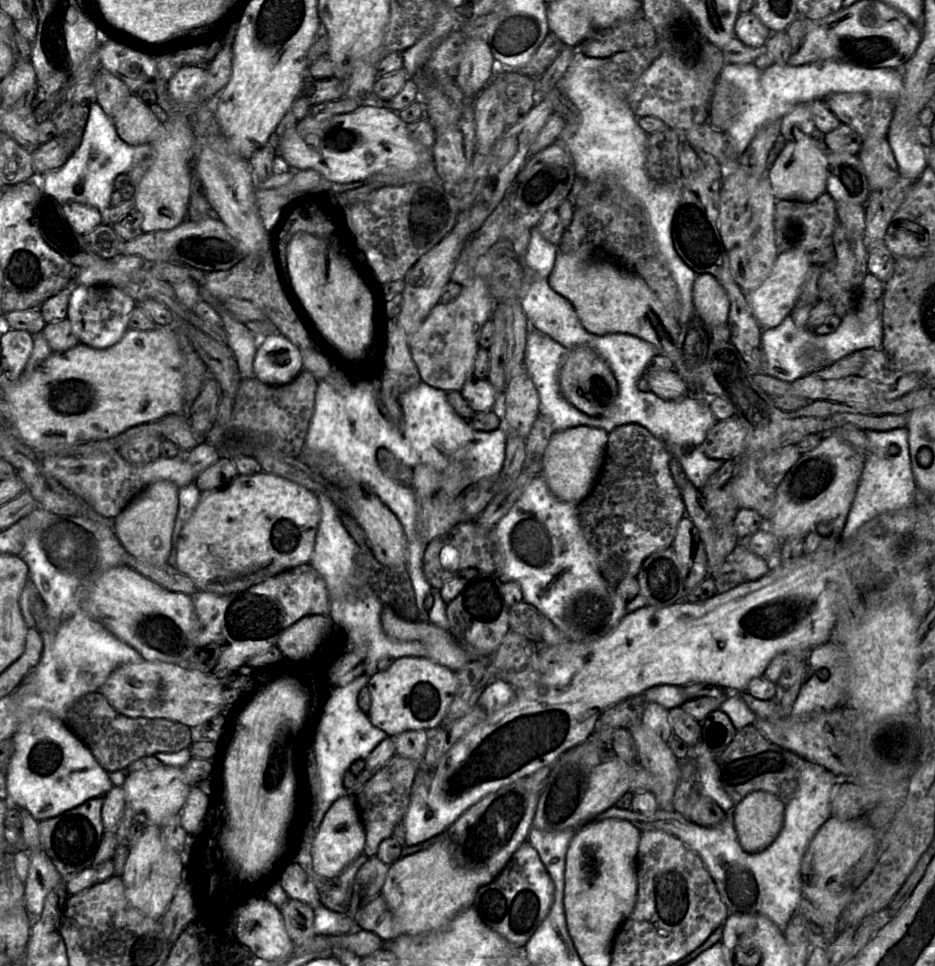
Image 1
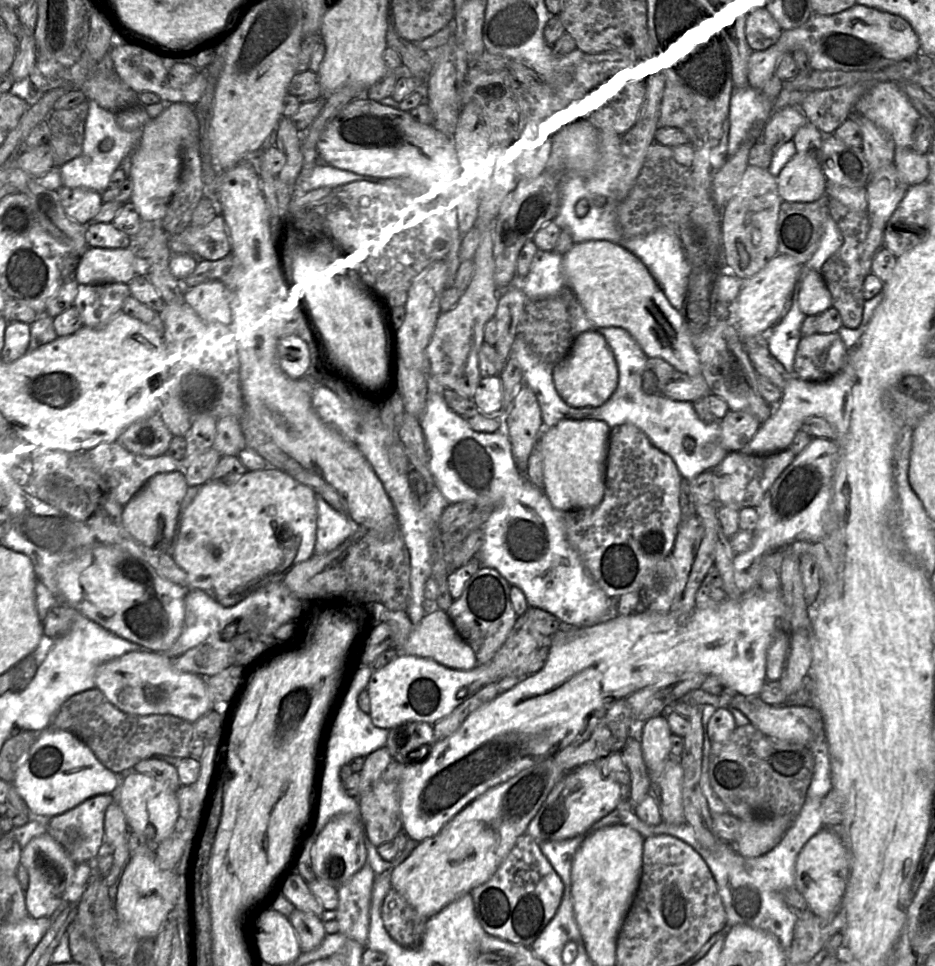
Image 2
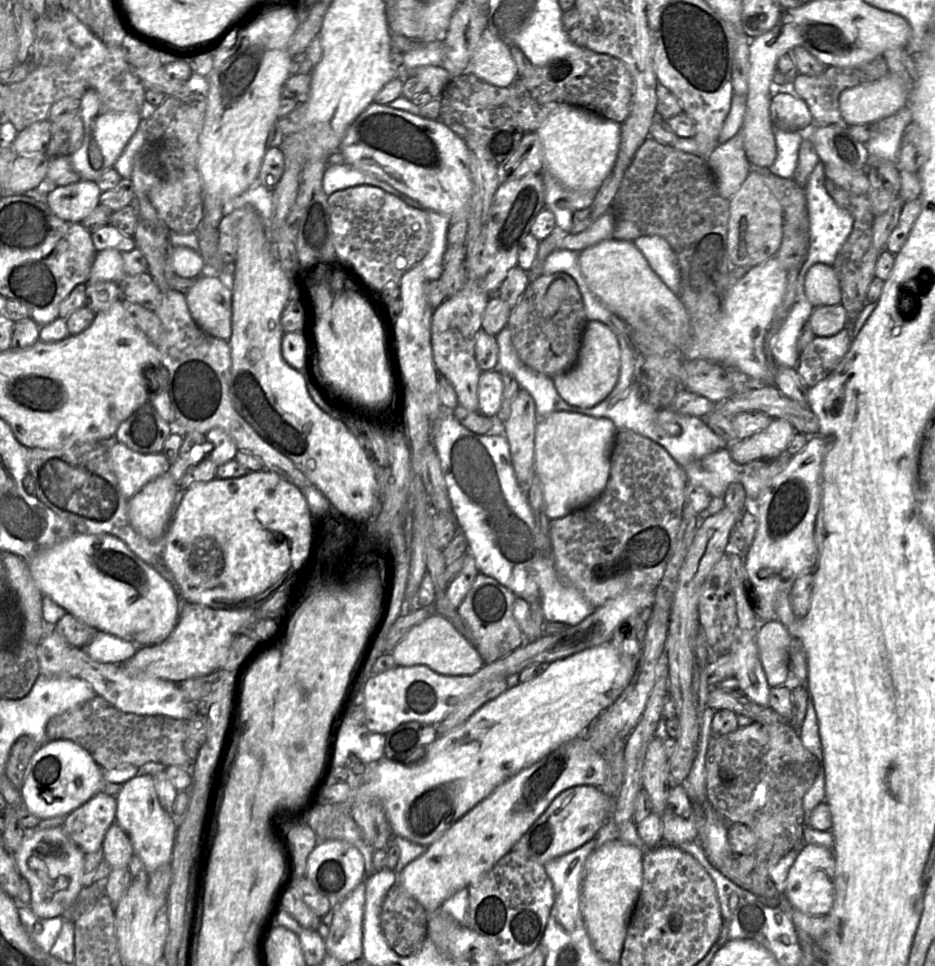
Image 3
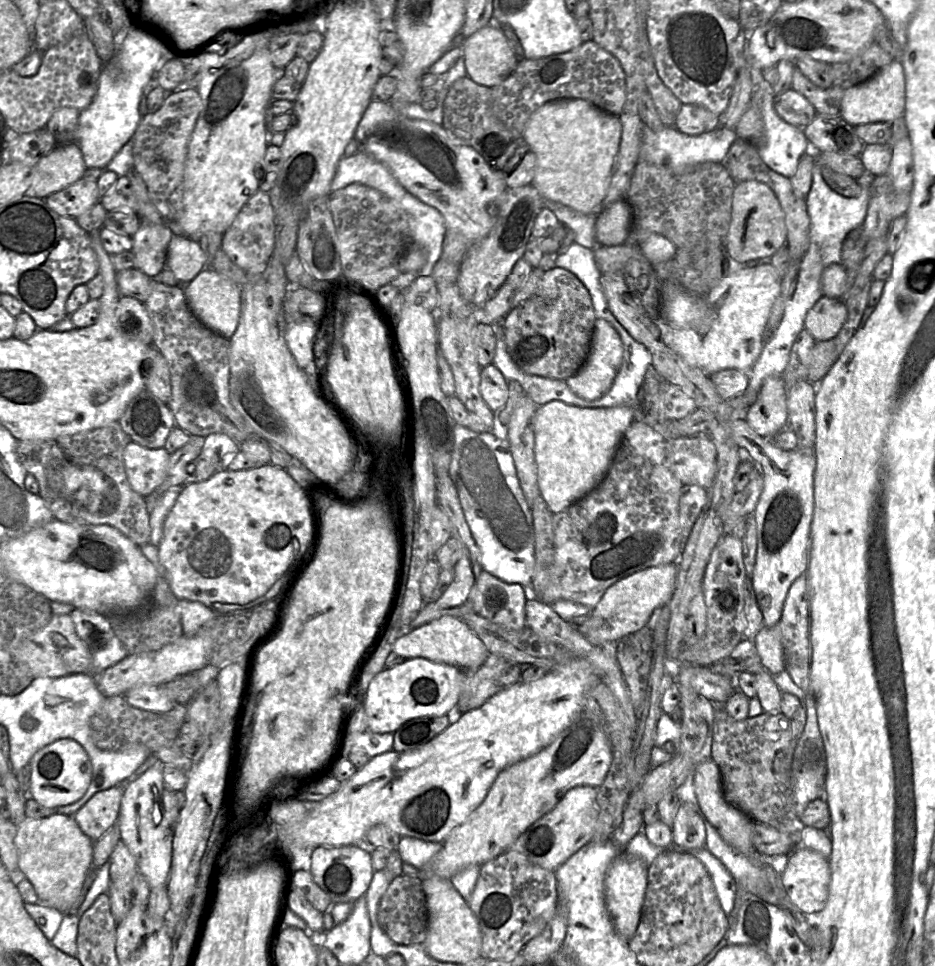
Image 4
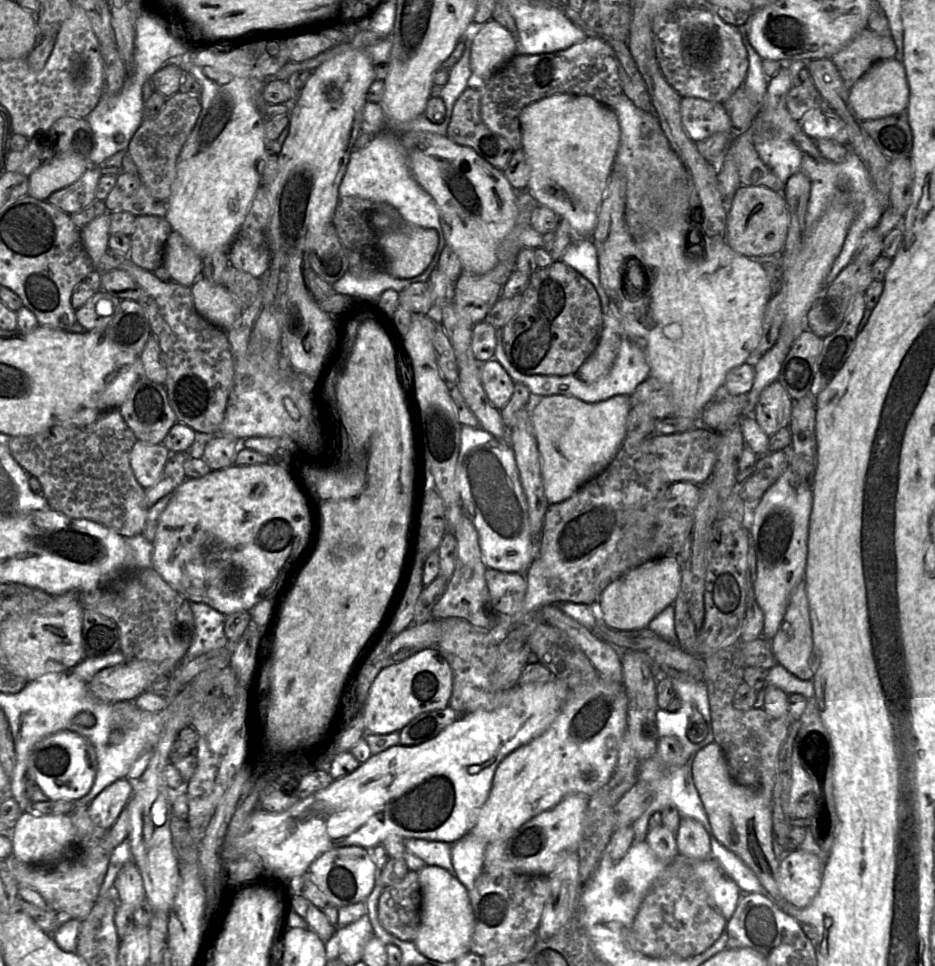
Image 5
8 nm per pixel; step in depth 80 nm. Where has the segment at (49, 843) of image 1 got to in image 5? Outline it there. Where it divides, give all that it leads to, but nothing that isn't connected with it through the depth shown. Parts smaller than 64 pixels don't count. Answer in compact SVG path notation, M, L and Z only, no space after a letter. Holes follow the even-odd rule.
M121 778L103 789L88 805L91 820L104 829L110 829L127 806L133 794L128 778Z

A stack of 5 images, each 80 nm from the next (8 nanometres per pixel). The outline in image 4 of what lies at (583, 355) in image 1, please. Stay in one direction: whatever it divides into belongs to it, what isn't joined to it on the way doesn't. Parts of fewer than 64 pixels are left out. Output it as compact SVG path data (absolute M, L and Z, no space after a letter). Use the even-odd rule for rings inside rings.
M596 319L591 350L583 367L566 380L569 388L580 398L593 401L611 388L622 364L623 344L614 327Z

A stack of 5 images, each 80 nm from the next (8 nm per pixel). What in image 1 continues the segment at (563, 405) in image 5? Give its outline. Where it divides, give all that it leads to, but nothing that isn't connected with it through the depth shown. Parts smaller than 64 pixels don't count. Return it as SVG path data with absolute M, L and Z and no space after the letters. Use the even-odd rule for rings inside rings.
M576 426L553 433L542 457L541 475L555 497L579 505L589 496L602 468L607 439L608 432L590 426Z

